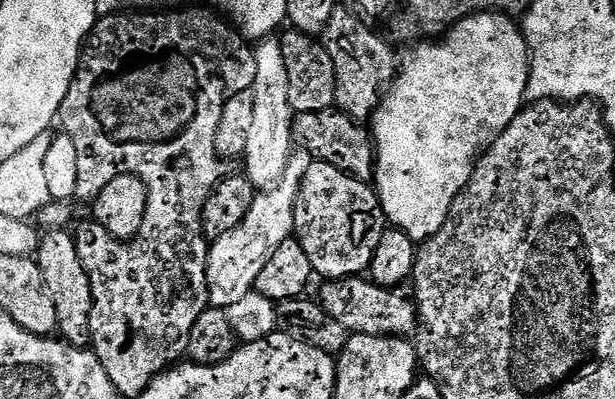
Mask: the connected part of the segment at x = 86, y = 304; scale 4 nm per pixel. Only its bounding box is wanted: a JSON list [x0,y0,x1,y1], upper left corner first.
[36,230,93,348]

